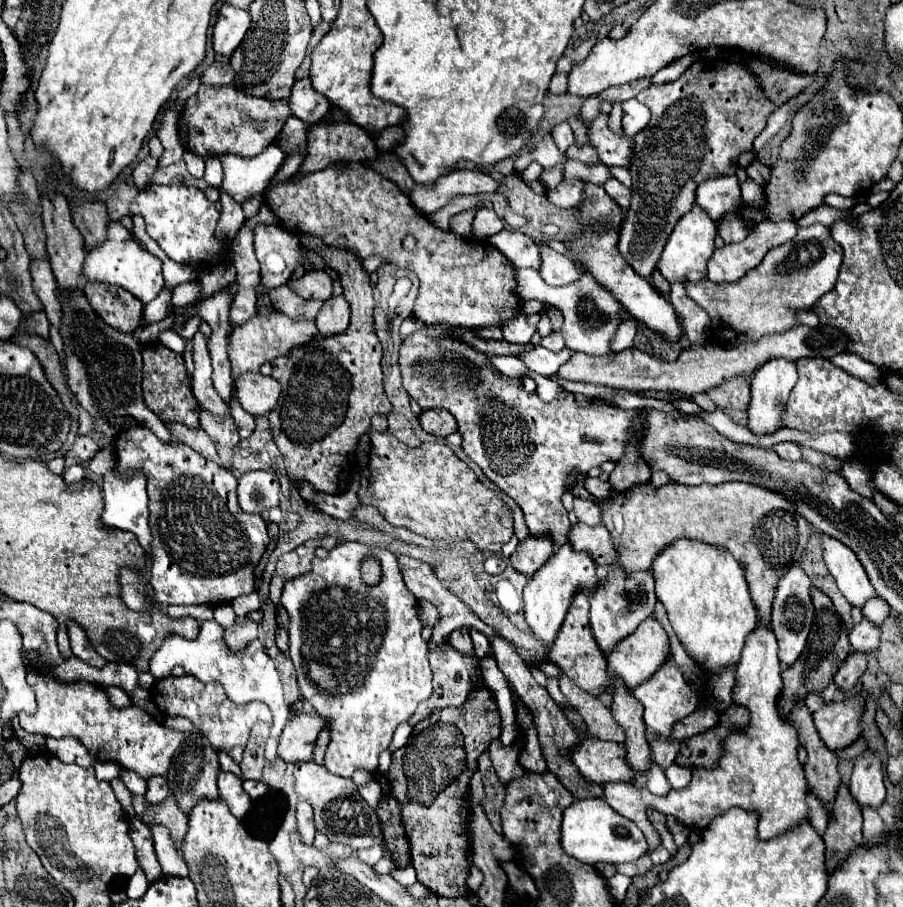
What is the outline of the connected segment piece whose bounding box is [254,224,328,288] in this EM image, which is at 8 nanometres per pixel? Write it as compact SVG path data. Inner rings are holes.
M260 224L260 228L256 228L256 232L254 232L254 244L256 244L254 246L256 248L256 258L260 262L260 284L264 284L266 288L276 288L280 284L286 284L290 274L298 266L304 266L306 272L308 270L326 270L328 268L326 260L318 252L302 246L298 242L296 234L290 234L290 232L286 232L284 228L280 228L276 224L272 224L272 226L262 226Z

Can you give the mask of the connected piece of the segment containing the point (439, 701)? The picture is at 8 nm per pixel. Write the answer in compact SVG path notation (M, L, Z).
M442 644L440 648L430 650L428 660L430 660L430 668L434 674L434 678L432 678L434 692L428 700L418 704L416 712L408 720L410 726L416 726L432 710L464 704L464 700L468 698L468 692L472 690L470 672L464 664L462 654L454 646Z

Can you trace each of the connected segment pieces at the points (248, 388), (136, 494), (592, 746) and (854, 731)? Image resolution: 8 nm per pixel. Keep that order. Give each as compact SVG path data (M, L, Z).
M248 372L248 376L240 376L236 394L246 412L250 412L252 416L264 416L276 408L282 388L272 376Z
M116 468L108 470L104 474L104 484L102 484L102 494L104 494L104 510L100 514L100 522L108 528L118 528L136 534L140 546L146 552L146 558L152 558L152 530L148 524L148 496L146 496L146 480L142 474L134 474L130 480L122 480L120 472Z
M586 736L570 754L578 772L594 784L626 782L634 772L626 766L624 748L616 742L604 742L594 736Z
M860 698L830 702L814 712L814 728L830 752L850 746L860 736L858 718L862 714Z

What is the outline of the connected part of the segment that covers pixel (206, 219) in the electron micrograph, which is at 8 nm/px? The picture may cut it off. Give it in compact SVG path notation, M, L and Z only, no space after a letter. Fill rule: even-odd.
M150 184L130 206L132 214L142 214L146 220L146 232L158 246L166 252L166 256L180 264L190 266L216 266L218 258L222 262L222 252L228 252L228 246L216 238L216 224L218 224L218 210L206 198L204 190L186 184L174 186L158 186Z

